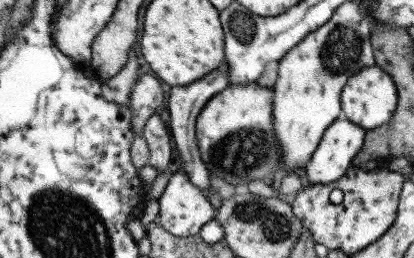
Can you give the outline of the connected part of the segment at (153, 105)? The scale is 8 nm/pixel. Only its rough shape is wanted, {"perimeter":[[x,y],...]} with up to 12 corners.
{"perimeter":[[152,75],[135,81],[129,108],[134,135],[164,104],[161,81]]}

